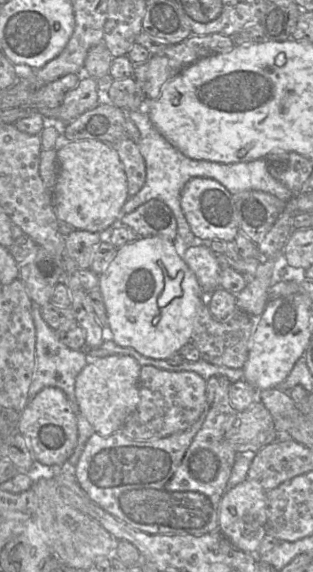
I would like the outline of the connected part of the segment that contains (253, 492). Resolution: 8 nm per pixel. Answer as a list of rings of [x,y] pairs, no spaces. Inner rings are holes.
[[[249,479],[227,490],[220,501],[218,522],[220,531],[237,549],[256,555],[267,534],[266,491],[257,482]]]

